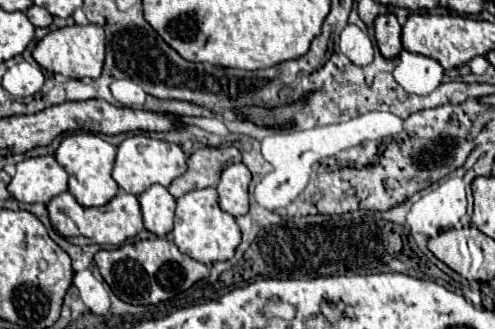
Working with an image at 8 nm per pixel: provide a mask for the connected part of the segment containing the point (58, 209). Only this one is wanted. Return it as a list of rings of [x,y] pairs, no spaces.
[[[65,191],[61,195],[55,195],[47,203],[47,209],[49,209],[53,229],[57,229],[73,245],[89,245],[89,243],[121,245],[125,239],[135,237],[143,229],[143,219],[141,219],[141,209],[139,209],[137,197],[129,195],[129,193],[119,193],[105,207],[91,209],[87,213],[87,209],[81,207],[69,191]]]

